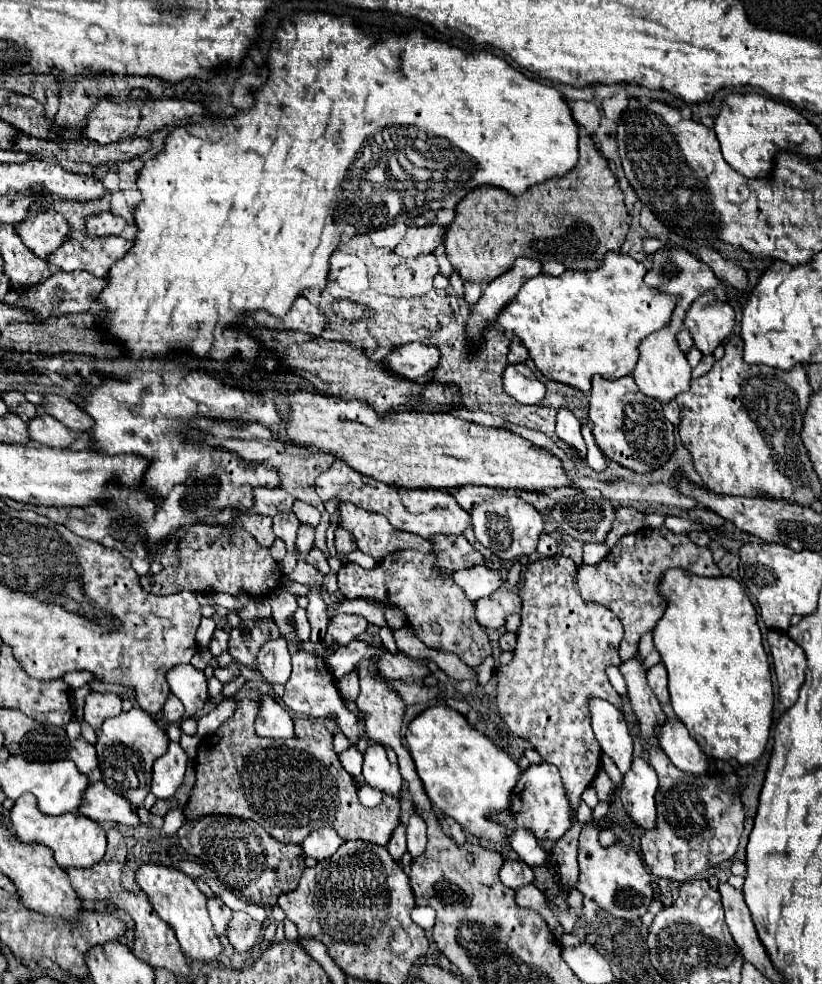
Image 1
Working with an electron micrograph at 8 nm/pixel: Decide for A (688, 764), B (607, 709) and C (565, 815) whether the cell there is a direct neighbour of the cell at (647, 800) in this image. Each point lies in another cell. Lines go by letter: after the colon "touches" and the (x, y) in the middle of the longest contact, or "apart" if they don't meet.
A: apart
B: touches (630, 766)
C: apart

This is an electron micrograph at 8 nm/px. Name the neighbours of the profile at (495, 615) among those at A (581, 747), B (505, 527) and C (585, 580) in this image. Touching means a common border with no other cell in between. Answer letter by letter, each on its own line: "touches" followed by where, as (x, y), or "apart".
A: touches (521, 601)
B: apart
C: apart

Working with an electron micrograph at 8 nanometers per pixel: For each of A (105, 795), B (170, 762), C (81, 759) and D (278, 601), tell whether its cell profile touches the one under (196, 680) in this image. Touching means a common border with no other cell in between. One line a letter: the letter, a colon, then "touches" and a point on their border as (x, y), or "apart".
A: apart
B: apart
C: apart
D: apart

